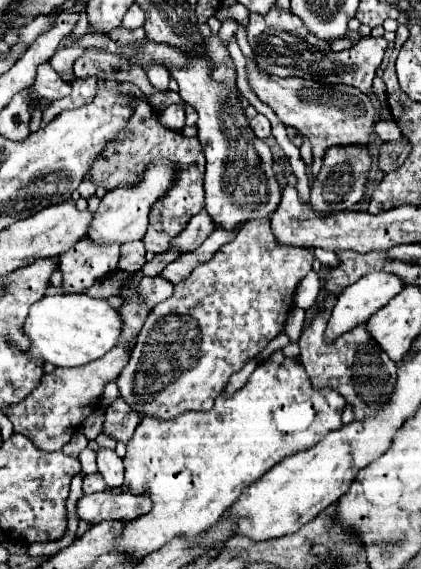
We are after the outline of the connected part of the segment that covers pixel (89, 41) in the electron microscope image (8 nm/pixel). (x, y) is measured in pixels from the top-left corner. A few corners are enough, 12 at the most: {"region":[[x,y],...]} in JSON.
{"region":[[92,34],[78,40],[78,46],[90,48],[104,48],[106,36]]}

